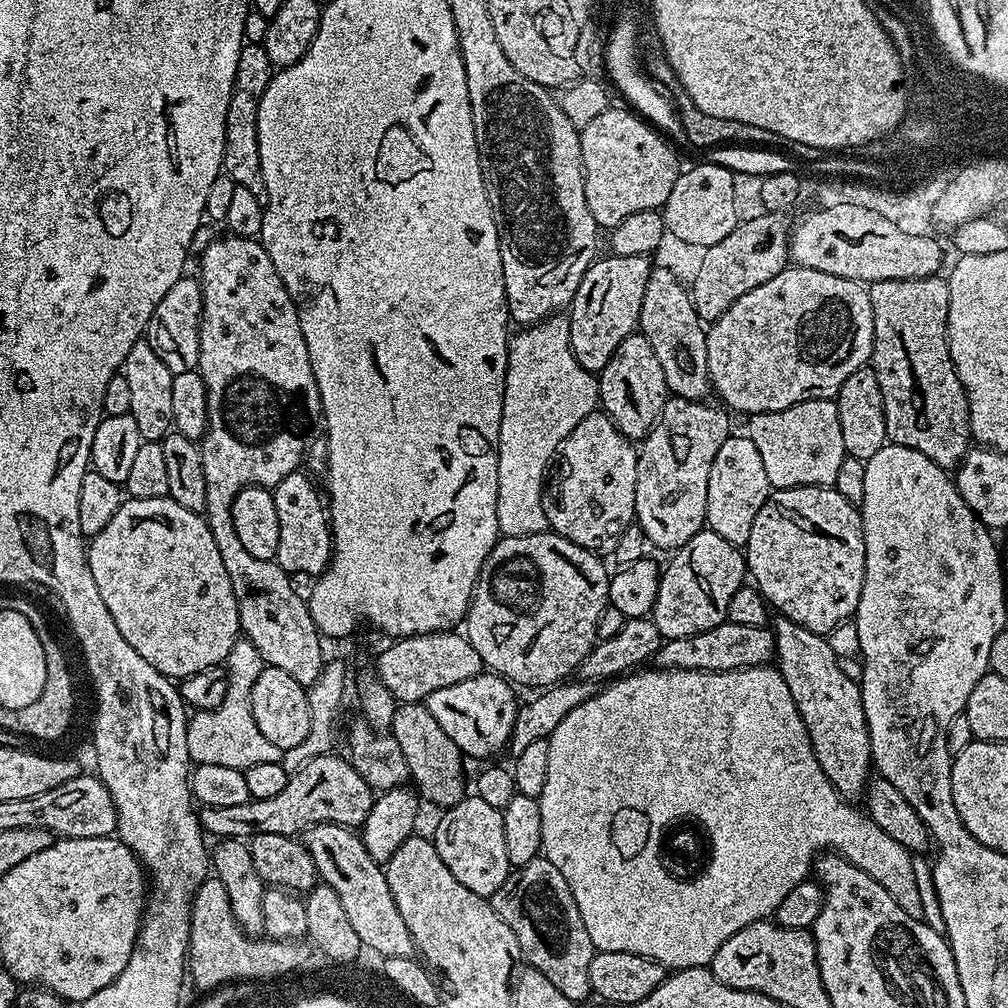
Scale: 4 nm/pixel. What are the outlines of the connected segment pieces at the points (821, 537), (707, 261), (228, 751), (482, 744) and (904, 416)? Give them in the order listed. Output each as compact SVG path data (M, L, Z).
M829 486L815 488L778 488L758 510L750 538L746 545L746 568L773 609L780 611L783 619L794 622L811 632L827 634L844 621L851 621L862 598L864 585L864 517L857 505L846 502L842 494Z
M765 210L760 216L741 220L726 238L699 253L696 277L690 280L692 305L701 321L711 322L727 310L742 294L750 294L754 286L770 282L790 264L790 223L783 212Z
M243 638L236 640L226 661L228 674L228 697L214 710L191 713L186 730L188 758L193 765L230 766L245 769L258 766L261 762L281 763L285 749L274 746L258 730L254 714L250 710L250 690L258 682L258 674L265 667L264 659L254 650L250 641Z
M485 670L474 678L466 678L466 682L454 682L454 686L434 690L426 703L438 726L450 734L454 746L458 746L465 757L484 760L487 756L498 755L500 751L503 753L508 747L518 707L515 691L517 689L503 676Z
M937 274L913 280L883 280L868 288L868 297L874 310L874 342L870 367L884 368L884 384L896 384L900 444L926 454L926 458L930 458L939 468L955 469L968 453L972 427L968 399L956 373L954 362L950 358L948 345L950 290L947 279Z

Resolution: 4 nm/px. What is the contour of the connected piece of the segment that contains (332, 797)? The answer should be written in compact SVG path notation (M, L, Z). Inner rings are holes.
M327 754L311 758L304 766L289 775L285 788L274 798L248 799L242 806L199 809L200 826L209 837L247 841L258 834L296 836L314 824L340 824L359 829L370 814L374 790L354 770L352 761L343 755Z

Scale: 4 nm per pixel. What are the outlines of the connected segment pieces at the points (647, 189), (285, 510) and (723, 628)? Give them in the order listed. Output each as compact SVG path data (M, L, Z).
M609 106L580 129L586 206L605 230L616 228L630 214L662 209L678 175L677 149L647 120L621 107Z
M307 471L291 472L271 489L271 494L274 498L274 510L278 514L276 564L297 577L315 578L328 569L328 561L332 559L332 526L328 523L321 491L319 494L311 479L313 477Z
M725 622L714 626L714 630L702 630L702 634L664 640L655 654L654 664L658 668L725 672L759 664L772 664L775 654L776 637L771 627L738 626Z

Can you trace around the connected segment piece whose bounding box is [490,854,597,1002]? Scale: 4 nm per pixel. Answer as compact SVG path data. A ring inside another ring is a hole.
M543 854L535 856L526 866L513 868L506 882L490 898L493 910L514 930L518 938L520 955L527 967L536 968L553 986L558 986L566 998L583 1002L593 995L590 986L590 962L597 950L586 934L586 925L582 923L582 914L578 914L578 902L566 886L566 878Z

